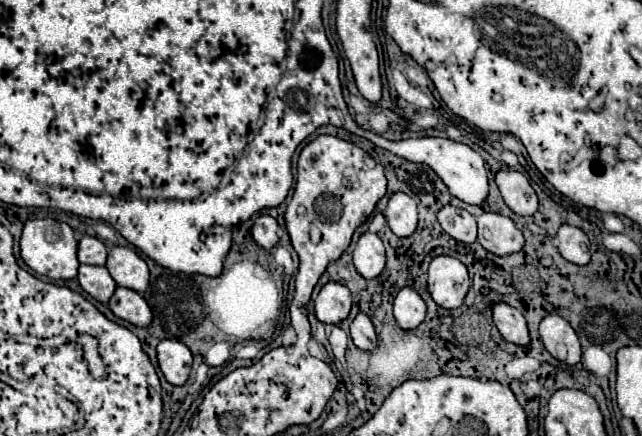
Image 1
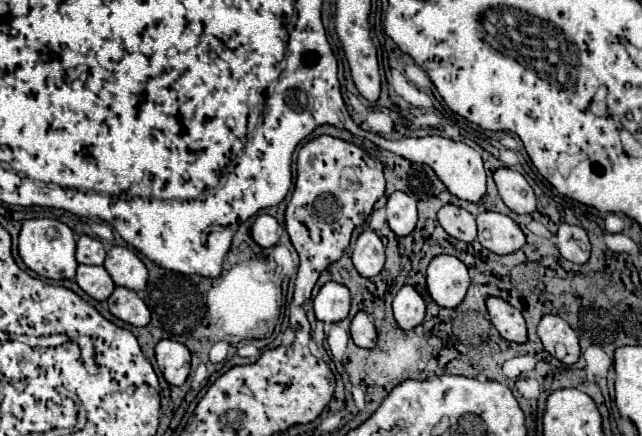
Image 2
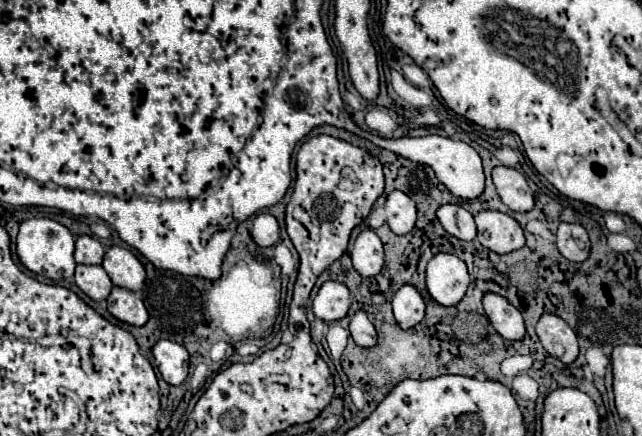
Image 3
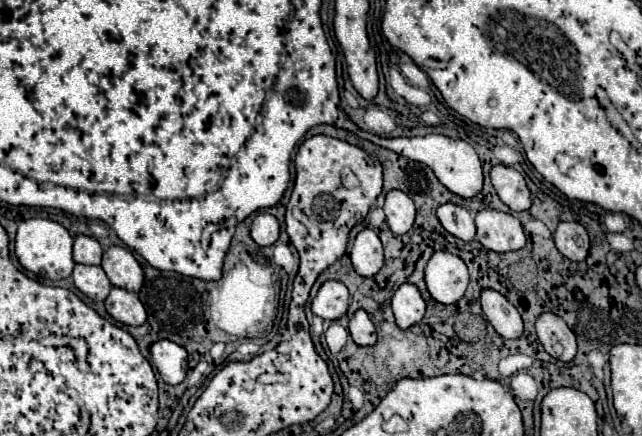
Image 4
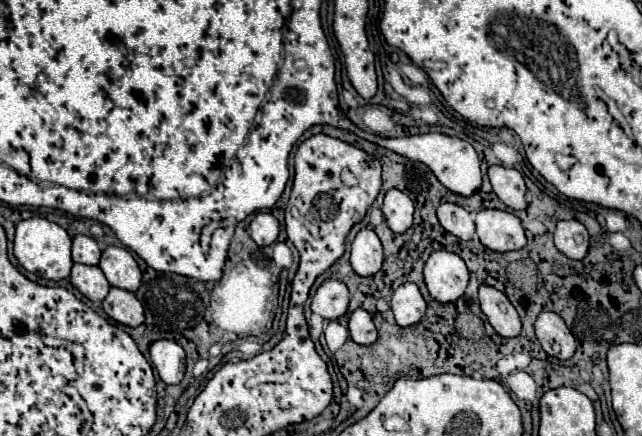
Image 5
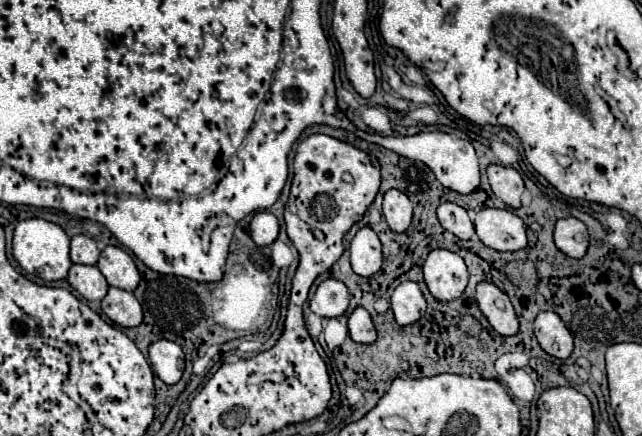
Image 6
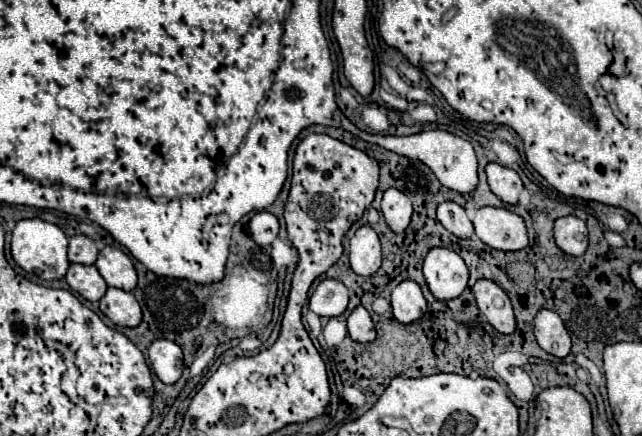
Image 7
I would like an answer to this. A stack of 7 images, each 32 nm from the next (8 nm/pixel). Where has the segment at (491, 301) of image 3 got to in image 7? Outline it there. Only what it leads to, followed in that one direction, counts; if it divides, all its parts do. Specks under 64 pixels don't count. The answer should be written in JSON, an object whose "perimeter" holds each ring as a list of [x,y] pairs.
{"perimeter":[[[476,280],[474,284],[474,296],[478,310],[484,314],[484,318],[502,334],[512,334],[516,330],[516,318],[510,304],[510,298],[506,292],[494,282],[494,280]]]}

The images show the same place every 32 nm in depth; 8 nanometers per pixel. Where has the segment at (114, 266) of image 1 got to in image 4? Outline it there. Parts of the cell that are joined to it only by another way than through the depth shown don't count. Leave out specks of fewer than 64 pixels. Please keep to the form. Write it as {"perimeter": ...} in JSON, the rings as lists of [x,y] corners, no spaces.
{"perimeter":[[[110,246],[104,252],[100,266],[106,272],[112,286],[124,288],[130,292],[138,292],[142,288],[144,272],[130,250],[122,246]]]}

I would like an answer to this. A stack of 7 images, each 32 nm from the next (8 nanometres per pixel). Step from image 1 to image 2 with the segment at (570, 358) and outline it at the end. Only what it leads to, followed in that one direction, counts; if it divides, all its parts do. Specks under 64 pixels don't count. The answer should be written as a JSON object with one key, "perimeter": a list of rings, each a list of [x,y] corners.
{"perimeter":[[[546,314],[538,324],[538,336],[544,348],[564,364],[574,364],[580,358],[578,336],[566,320]]]}

